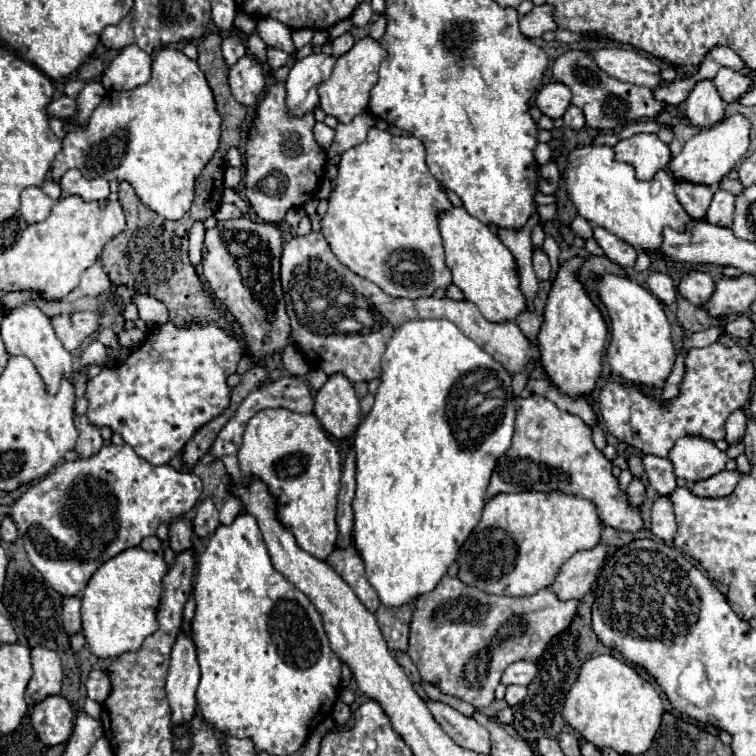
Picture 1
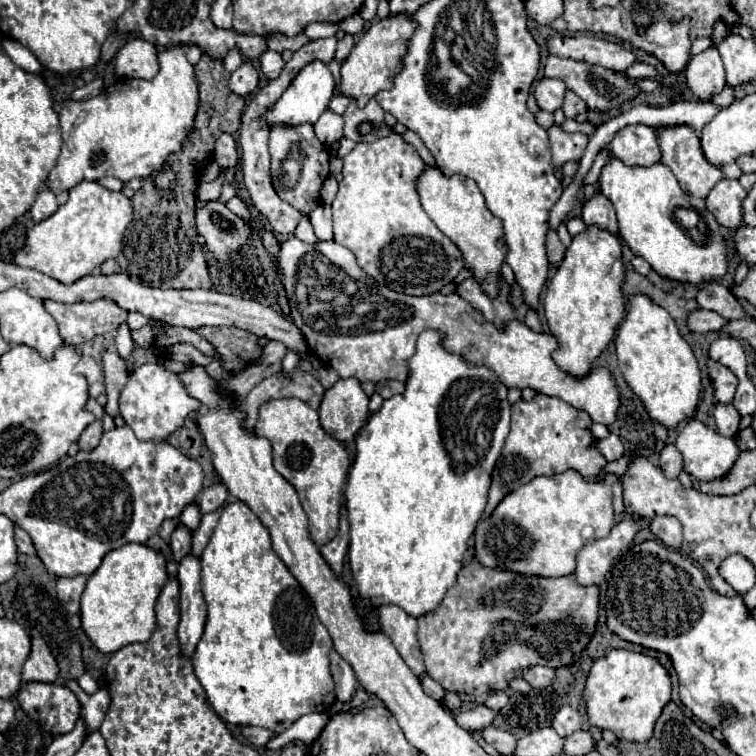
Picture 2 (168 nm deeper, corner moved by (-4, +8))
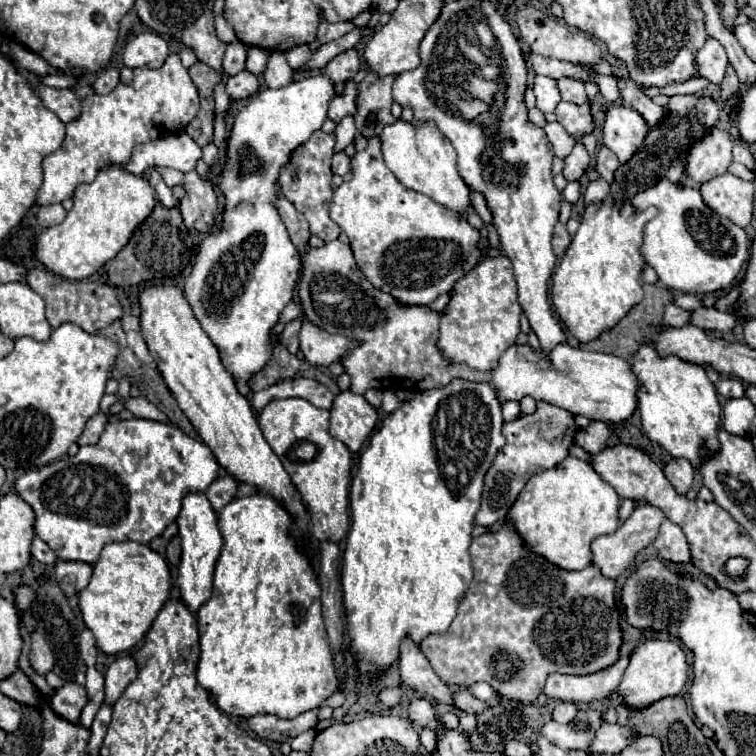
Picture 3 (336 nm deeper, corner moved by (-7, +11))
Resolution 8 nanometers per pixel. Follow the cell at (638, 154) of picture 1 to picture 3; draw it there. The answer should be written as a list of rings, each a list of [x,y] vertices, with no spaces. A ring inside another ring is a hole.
[[[613,104],[605,112],[603,144],[615,152],[621,164],[625,164],[641,146],[647,134],[647,122],[629,104]]]

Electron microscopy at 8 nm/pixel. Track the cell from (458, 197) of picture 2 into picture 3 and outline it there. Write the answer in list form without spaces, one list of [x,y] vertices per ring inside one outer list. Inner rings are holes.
[[[397,118],[393,124],[385,124],[377,138],[381,140],[381,150],[387,168],[399,178],[403,186],[417,190],[433,198],[437,204],[447,206],[459,214],[463,214],[463,210],[471,206],[471,190],[463,182],[455,166],[455,148],[439,132],[435,122],[425,120],[421,124],[413,124]]]

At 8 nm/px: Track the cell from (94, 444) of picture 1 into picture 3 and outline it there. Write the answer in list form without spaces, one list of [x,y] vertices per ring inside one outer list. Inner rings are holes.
[[[103,412],[95,414],[93,418],[89,418],[89,420],[87,420],[87,424],[85,424],[83,434],[81,434],[81,436],[79,436],[79,440],[77,440],[77,444],[79,444],[79,446],[95,444],[95,442],[99,440],[99,436],[101,436],[101,432],[103,432],[105,424],[107,424],[107,416],[105,416]]]

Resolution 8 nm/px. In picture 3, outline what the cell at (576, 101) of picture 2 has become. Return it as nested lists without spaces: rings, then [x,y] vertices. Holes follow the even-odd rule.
[[[559,78],[557,80],[557,88],[561,92],[561,98],[565,102],[573,102],[573,104],[583,104],[587,100],[585,88],[581,80],[573,80],[573,78]]]

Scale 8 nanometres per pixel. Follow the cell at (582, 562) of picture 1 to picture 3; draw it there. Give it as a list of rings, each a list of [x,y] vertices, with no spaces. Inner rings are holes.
[[[639,504],[639,506],[635,508],[635,512],[631,514],[631,518],[617,528],[617,532],[613,532],[613,534],[609,534],[609,536],[599,536],[599,538],[591,544],[593,564],[599,566],[601,572],[603,572],[607,578],[617,578],[621,572],[627,570],[627,566],[635,560],[635,556],[655,540],[655,536],[657,536],[657,532],[659,532],[659,526],[661,526],[663,520],[665,520],[665,514],[663,514],[657,506]]]

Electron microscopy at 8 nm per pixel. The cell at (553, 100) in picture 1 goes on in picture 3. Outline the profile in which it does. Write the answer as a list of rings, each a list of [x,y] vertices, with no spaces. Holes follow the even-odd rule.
[[[535,76],[533,92],[537,98],[537,108],[545,114],[553,112],[561,100],[561,94],[557,90],[557,82],[553,78],[547,78],[547,76]]]

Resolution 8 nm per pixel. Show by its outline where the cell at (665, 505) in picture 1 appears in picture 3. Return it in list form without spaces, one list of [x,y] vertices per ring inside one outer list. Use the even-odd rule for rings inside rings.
[[[665,520],[661,524],[661,530],[659,530],[659,536],[655,538],[653,546],[657,548],[659,556],[667,562],[673,562],[673,564],[685,564],[691,560],[691,554],[689,554],[689,544],[687,544],[687,538],[683,534],[683,530],[677,526],[677,524],[671,524],[669,520]]]

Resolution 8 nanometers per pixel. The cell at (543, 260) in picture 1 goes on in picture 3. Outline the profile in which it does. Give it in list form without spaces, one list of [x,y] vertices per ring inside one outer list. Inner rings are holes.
[[[559,222],[559,224],[555,226],[555,232],[553,232],[553,250],[555,250],[555,254],[557,254],[559,258],[563,258],[569,242],[571,242],[571,236],[567,234],[565,224]]]

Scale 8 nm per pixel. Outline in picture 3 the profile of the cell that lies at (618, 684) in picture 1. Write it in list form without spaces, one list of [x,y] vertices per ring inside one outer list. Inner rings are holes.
[[[673,640],[645,642],[631,656],[631,662],[619,684],[619,694],[625,704],[631,704],[631,708],[645,708],[647,704],[661,700],[663,696],[677,696],[689,678],[687,670],[689,670],[689,664],[687,664],[685,652],[677,642]]]

